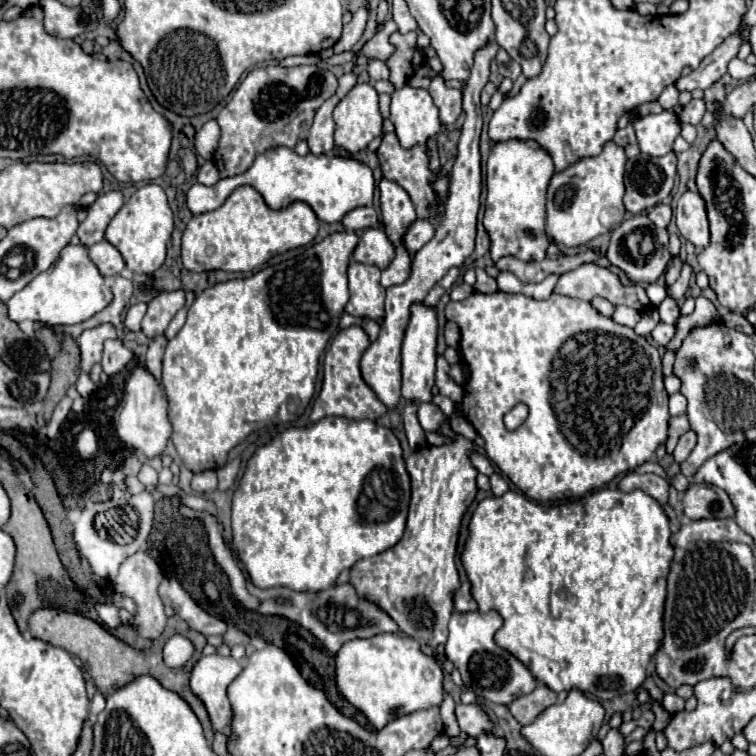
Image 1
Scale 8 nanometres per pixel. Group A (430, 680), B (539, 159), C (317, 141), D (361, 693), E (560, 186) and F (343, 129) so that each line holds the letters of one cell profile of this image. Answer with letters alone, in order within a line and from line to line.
A D
B
C
E
F

